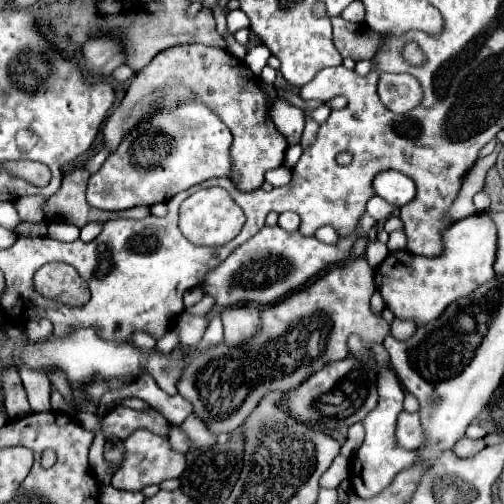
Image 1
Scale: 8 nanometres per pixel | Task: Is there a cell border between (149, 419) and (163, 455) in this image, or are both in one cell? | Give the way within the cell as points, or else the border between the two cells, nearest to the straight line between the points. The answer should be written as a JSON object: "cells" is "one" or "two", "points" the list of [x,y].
{"cells":"two","points":[[123,441],[130,438],[140,429],[148,430],[157,436],[168,439]]}

